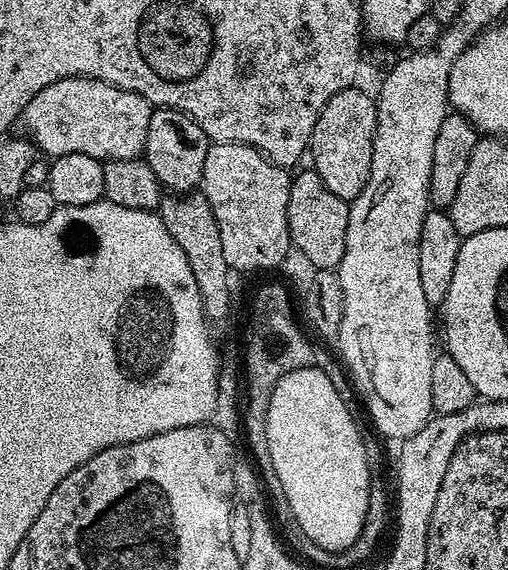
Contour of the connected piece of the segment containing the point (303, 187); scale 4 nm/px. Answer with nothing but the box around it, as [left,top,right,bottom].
[286,169,349,270]

